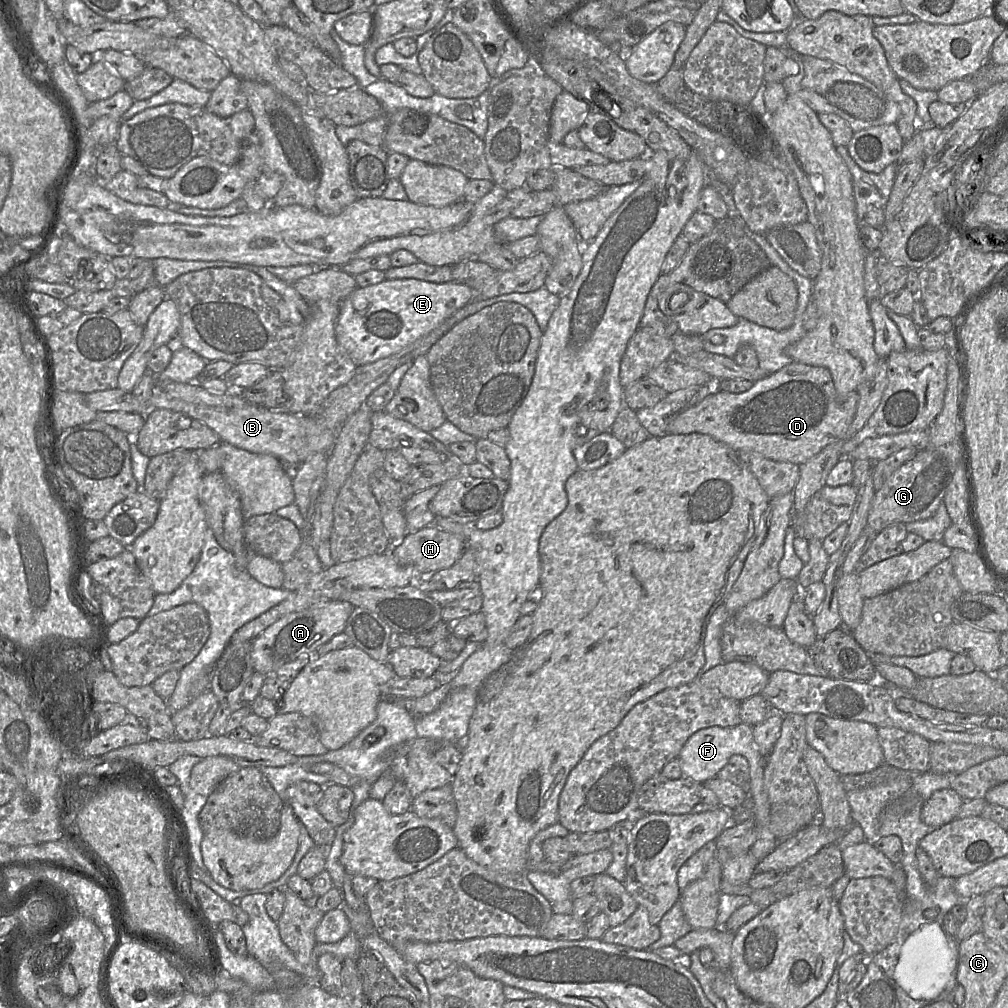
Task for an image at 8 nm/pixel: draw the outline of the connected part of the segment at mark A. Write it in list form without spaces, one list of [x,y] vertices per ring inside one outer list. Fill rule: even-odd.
[[[329,601],[281,617],[252,641],[251,659],[255,672],[267,676],[301,655],[314,655],[321,645],[344,632],[353,610],[349,602]]]

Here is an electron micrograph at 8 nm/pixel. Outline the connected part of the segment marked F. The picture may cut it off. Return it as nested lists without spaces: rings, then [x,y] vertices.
[[[740,723],[733,727],[712,726],[700,729],[692,734],[683,745],[678,760],[684,777],[703,784],[716,777],[733,755],[744,756],[750,765],[748,796],[753,799],[753,816],[755,817],[755,827],[758,827],[757,840],[751,847],[751,854],[759,862],[771,854],[778,844],[774,835],[768,829],[770,803],[764,782],[765,760],[754,741],[752,727]]]

